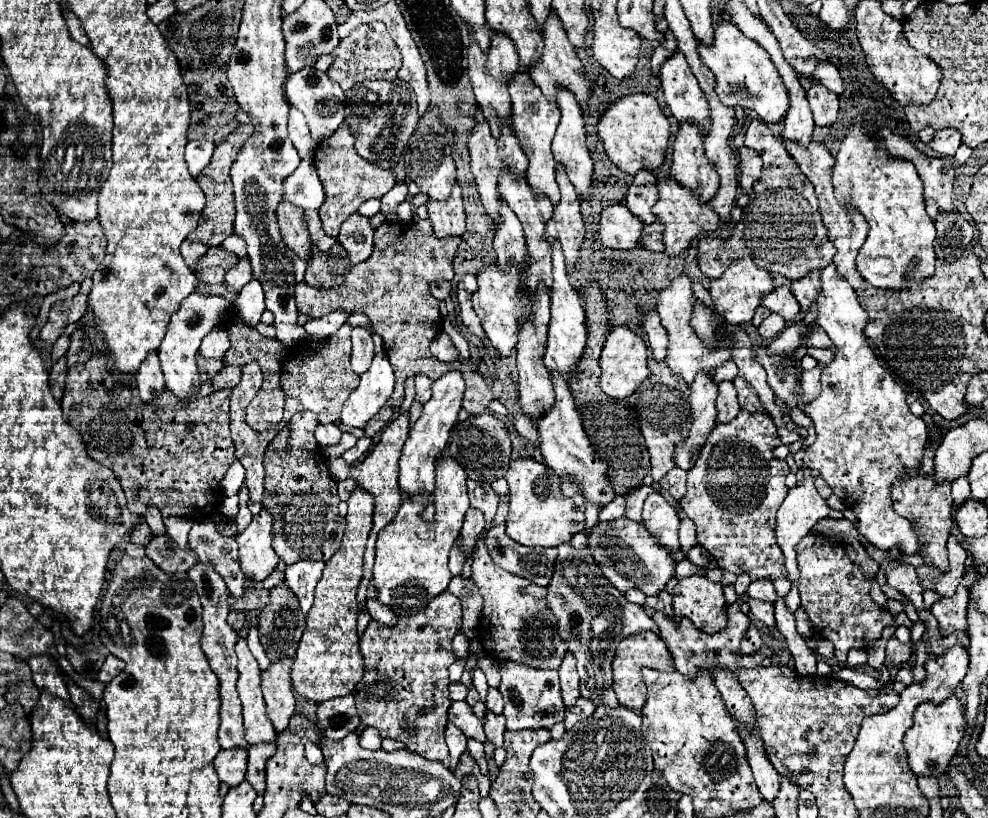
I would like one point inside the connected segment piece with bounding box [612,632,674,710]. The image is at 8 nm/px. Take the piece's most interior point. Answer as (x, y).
(647, 649)

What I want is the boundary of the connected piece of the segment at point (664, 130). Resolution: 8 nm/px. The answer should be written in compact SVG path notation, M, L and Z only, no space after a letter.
M628 94L614 102L598 122L598 138L604 142L604 150L608 158L624 172L636 174L640 168L654 170L662 164L668 138L670 138L670 122L662 114L656 98L652 94Z

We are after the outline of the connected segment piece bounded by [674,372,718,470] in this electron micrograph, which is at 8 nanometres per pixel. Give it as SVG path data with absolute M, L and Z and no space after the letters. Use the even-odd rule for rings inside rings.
M698 374L692 388L690 388L690 406L692 406L692 428L688 432L688 438L680 440L676 444L674 460L676 466L682 470L692 468L692 458L694 454L706 444L708 434L716 426L716 402L718 396L718 386L712 382L712 376Z

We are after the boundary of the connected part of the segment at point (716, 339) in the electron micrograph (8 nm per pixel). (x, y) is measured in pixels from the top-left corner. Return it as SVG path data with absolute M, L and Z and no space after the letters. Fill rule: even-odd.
M702 300L694 302L690 326L710 352L716 352L716 350L728 350L730 352L730 350L734 350L734 340L730 338L730 326L724 322L722 316L718 316Z

